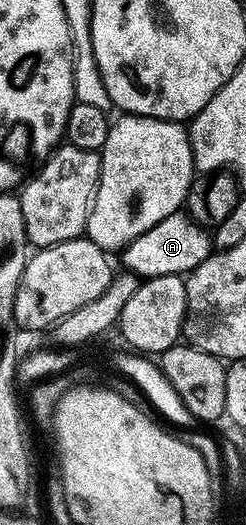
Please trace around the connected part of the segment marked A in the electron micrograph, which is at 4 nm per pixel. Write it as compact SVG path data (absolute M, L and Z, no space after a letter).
M178 211L157 222L153 230L145 230L145 234L133 238L133 242L129 242L126 248L122 249L122 267L135 276L149 280L158 276L183 276L201 266L201 262L205 262L205 258L209 258L212 251L212 233L187 214Z

